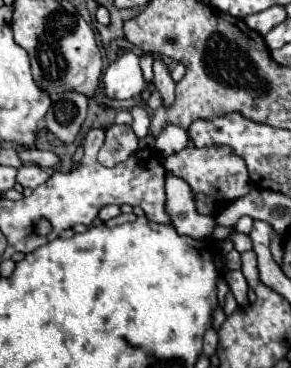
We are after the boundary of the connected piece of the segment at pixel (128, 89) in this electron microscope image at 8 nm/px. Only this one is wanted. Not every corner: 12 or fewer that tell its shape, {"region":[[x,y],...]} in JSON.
{"region":[[119,48],[103,74],[105,96],[129,100],[143,92],[139,56]]}

